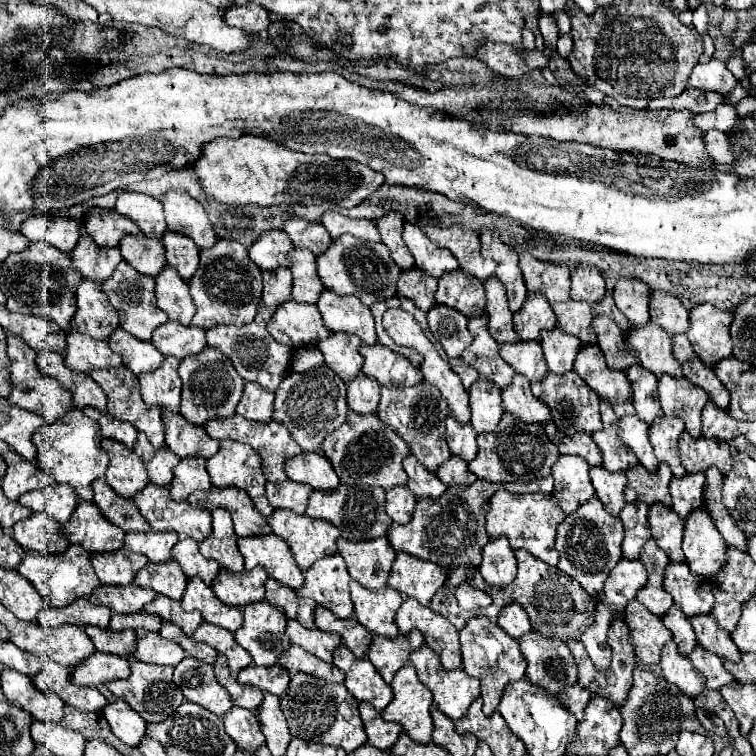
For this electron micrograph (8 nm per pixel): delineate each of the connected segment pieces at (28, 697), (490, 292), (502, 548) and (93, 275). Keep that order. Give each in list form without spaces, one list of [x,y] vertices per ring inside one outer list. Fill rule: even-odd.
[[[5,669],[1,673],[1,687],[7,701],[19,705],[21,709],[29,711],[39,721],[61,723],[65,717],[65,703],[55,693],[45,693],[37,689],[29,677],[21,675],[19,671]]]
[[[493,277],[487,279],[485,283],[485,293],[487,293],[487,315],[489,315],[489,333],[497,343],[519,343],[519,337],[513,329],[511,323],[511,311],[507,307],[507,297],[505,297],[505,287],[503,283]]]
[[[505,537],[493,539],[483,547],[483,563],[479,573],[483,575],[485,583],[495,589],[503,589],[515,579],[517,561]]]
[[[87,233],[79,239],[77,247],[71,253],[71,265],[75,271],[83,275],[83,279],[93,279],[95,283],[103,283],[113,275],[115,267],[121,263],[121,253],[117,247],[103,249],[89,239]]]

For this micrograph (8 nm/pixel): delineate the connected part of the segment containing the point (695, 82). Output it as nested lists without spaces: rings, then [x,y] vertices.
[[[709,59],[703,63],[697,63],[689,77],[689,87],[699,87],[705,91],[717,91],[717,93],[731,93],[737,87],[737,77],[727,69],[727,65],[719,59]]]

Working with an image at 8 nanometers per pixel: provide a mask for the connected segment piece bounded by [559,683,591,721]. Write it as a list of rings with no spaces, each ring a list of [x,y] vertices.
[[[577,683],[571,685],[571,687],[567,687],[567,689],[563,689],[563,691],[559,693],[561,705],[567,707],[567,709],[577,717],[577,721],[583,719],[583,711],[585,711],[589,699],[591,699],[591,693],[585,691],[585,689],[583,689],[581,685],[577,685]]]

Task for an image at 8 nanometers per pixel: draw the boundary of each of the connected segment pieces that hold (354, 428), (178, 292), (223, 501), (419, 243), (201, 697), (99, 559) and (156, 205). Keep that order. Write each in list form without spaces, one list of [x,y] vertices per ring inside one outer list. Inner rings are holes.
[[[349,411],[347,421],[329,437],[325,437],[323,451],[327,459],[333,463],[341,483],[345,485],[371,485],[393,489],[407,483],[407,473],[403,469],[403,461],[411,455],[409,447],[397,437],[377,415],[355,415]]]
[[[165,267],[155,279],[157,307],[161,307],[171,321],[189,325],[195,315],[195,305],[189,295],[189,285],[183,281],[173,267]]]
[[[213,487],[209,493],[195,491],[193,495],[189,495],[187,501],[191,503],[191,507],[201,507],[205,511],[225,507],[233,517],[237,537],[257,537],[257,535],[271,533],[267,519],[261,517],[261,513],[257,513],[253,501],[241,489],[235,489],[235,487],[217,489],[217,487]]]
[[[405,223],[403,241],[413,255],[417,269],[425,271],[425,275],[441,279],[441,275],[459,267],[457,259],[453,259],[449,249],[441,249],[435,243],[431,243],[423,229],[419,229],[413,223]]]
[[[185,657],[173,673],[173,681],[183,691],[187,701],[193,701],[215,715],[225,715],[233,703],[229,693],[217,683],[213,667],[203,665],[193,657]]]
[[[119,549],[119,551],[107,551],[107,553],[93,553],[91,563],[93,563],[95,575],[103,585],[125,587],[133,583],[133,577],[147,565],[147,559],[141,553]]]
[[[121,193],[115,203],[115,211],[133,219],[137,227],[153,239],[161,239],[161,235],[167,231],[165,215],[161,201],[143,195],[143,193]]]

